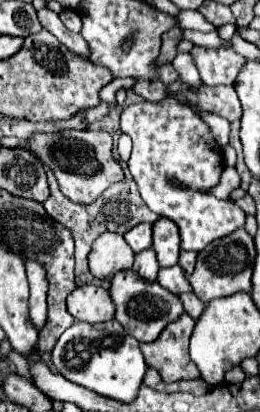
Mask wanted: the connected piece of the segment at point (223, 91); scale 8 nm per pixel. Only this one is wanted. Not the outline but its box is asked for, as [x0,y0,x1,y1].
[175,85,243,121]

